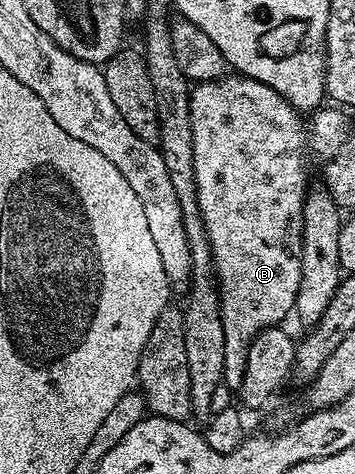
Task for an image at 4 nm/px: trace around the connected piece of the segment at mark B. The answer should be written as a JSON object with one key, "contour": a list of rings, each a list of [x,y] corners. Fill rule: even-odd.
{"contour":[[[226,76],[214,82],[199,82],[190,93],[191,135],[194,141],[195,184],[198,186],[199,212],[206,225],[210,248],[213,253],[216,279],[221,296],[221,315],[223,316],[223,383],[230,390],[240,391],[243,384],[243,372],[247,364],[247,352],[262,330],[276,327],[285,317],[294,313],[301,279],[301,213],[305,203],[305,122],[302,115],[279,92],[267,88],[254,78],[244,76]]]}

